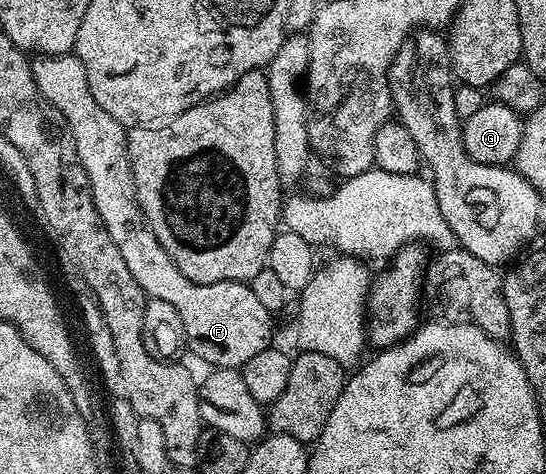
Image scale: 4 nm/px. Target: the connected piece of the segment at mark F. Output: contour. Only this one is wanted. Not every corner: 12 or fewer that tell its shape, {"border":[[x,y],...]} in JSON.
{"border":[[76,54],[31,66],[63,113],[95,209],[188,350],[240,369],[274,342],[250,284],[196,283],[151,233],[127,128]]}

